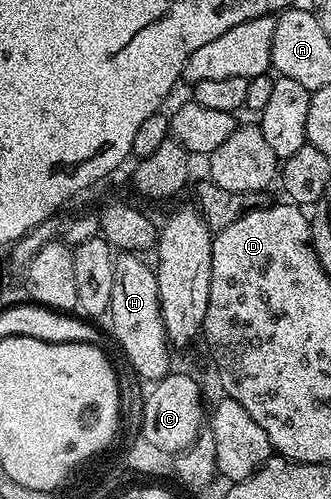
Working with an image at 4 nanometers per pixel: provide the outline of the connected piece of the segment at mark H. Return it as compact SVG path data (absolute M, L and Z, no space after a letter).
M121 253L114 258L115 281L111 284L111 305L107 312L109 327L121 346L124 362L134 366L142 381L156 381L170 374L170 344L165 337L165 326L161 316L157 273L144 263L137 253Z

